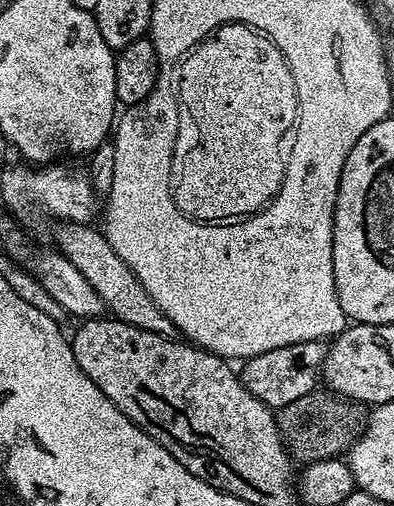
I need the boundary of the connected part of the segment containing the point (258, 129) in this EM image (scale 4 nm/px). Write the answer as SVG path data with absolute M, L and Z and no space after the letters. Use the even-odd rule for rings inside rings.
M223 24L203 39L201 48L188 52L177 69L184 99L195 110L203 130L200 150L187 160L179 203L185 214L226 216L247 211L270 192L279 191L285 141L299 115L299 99L281 50L256 28Z

